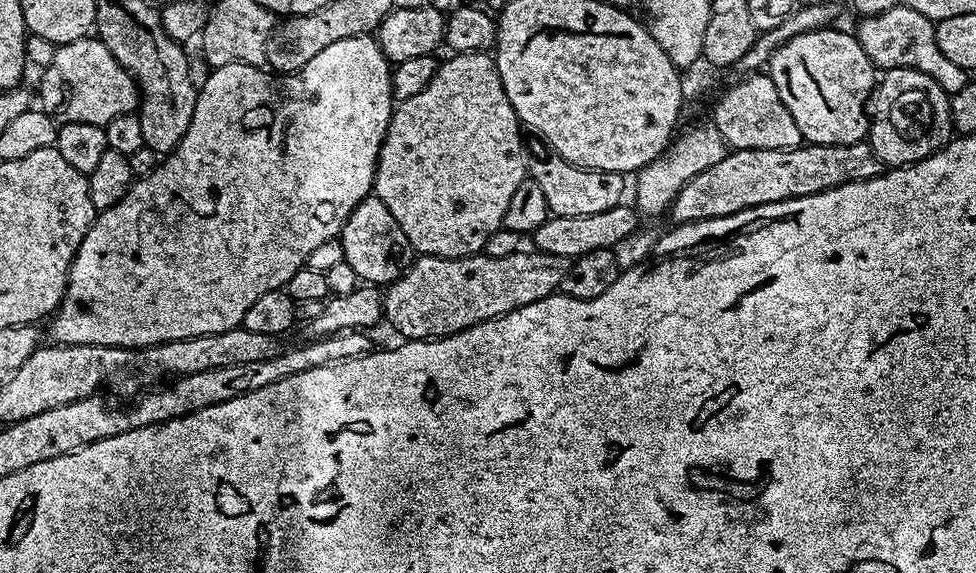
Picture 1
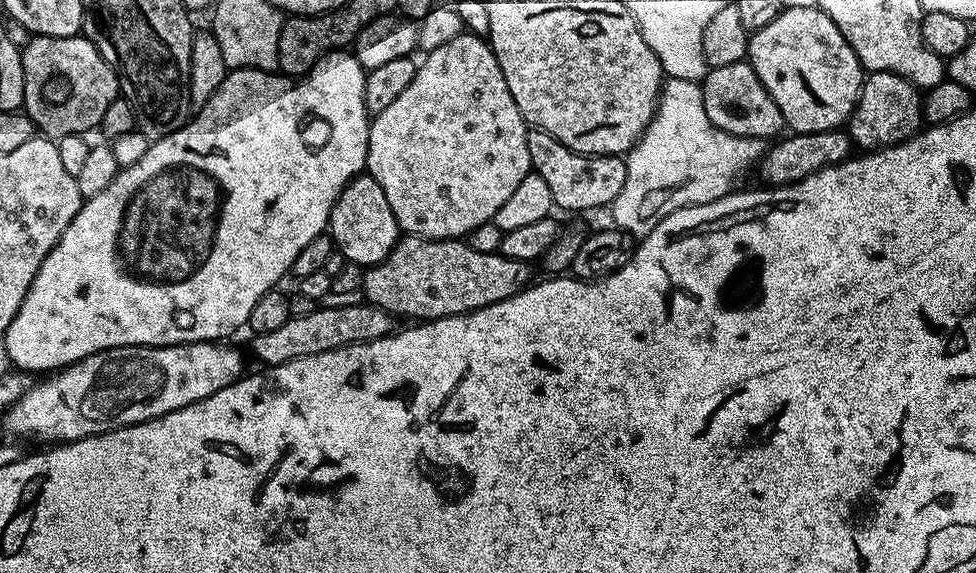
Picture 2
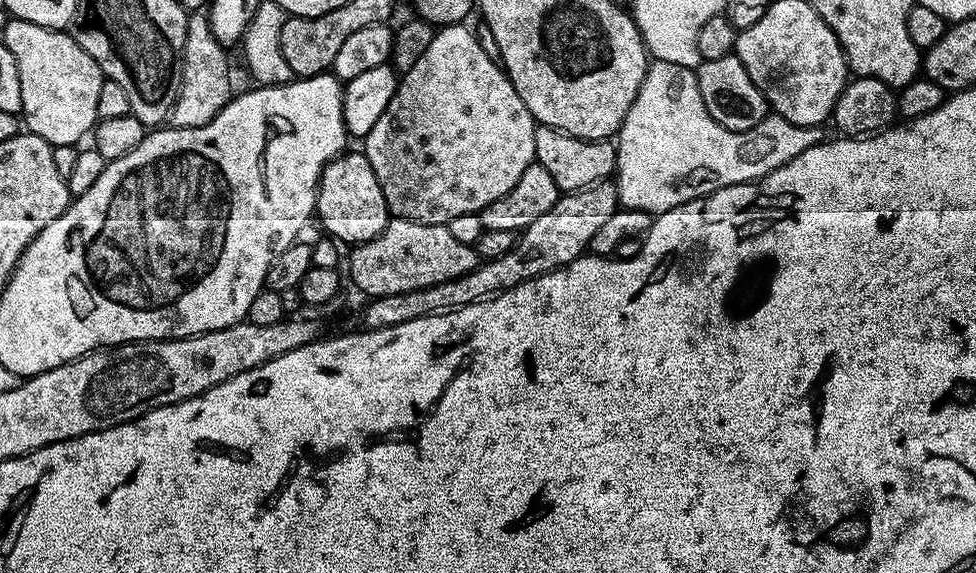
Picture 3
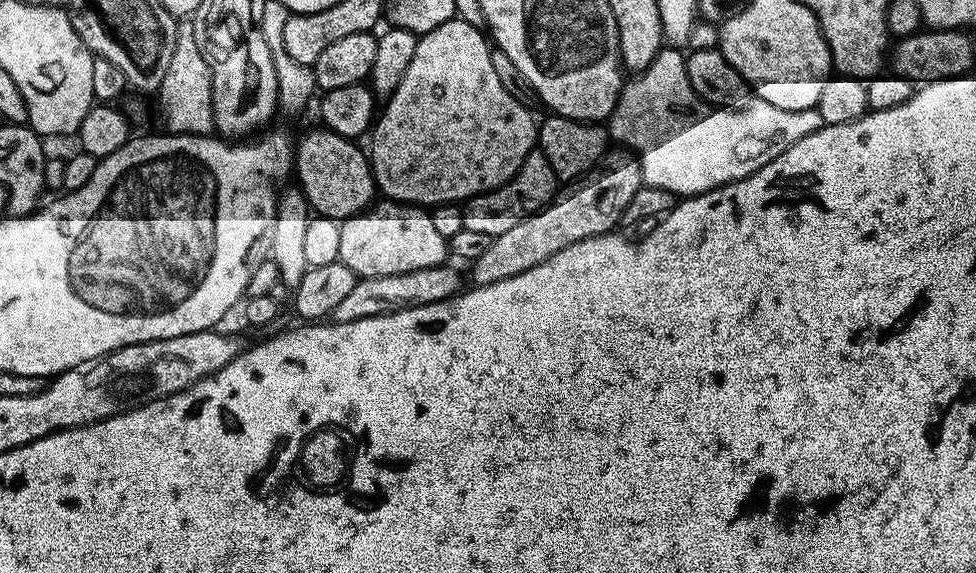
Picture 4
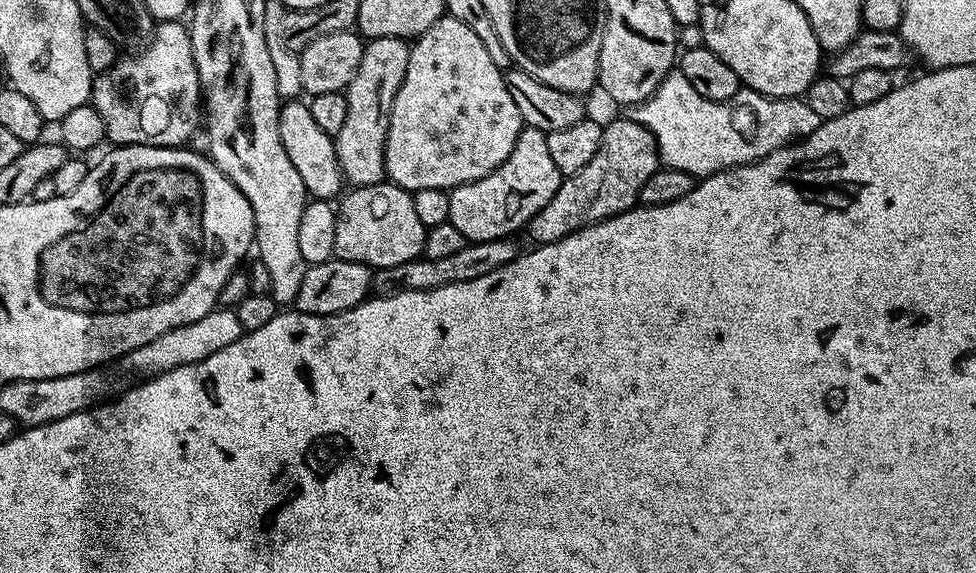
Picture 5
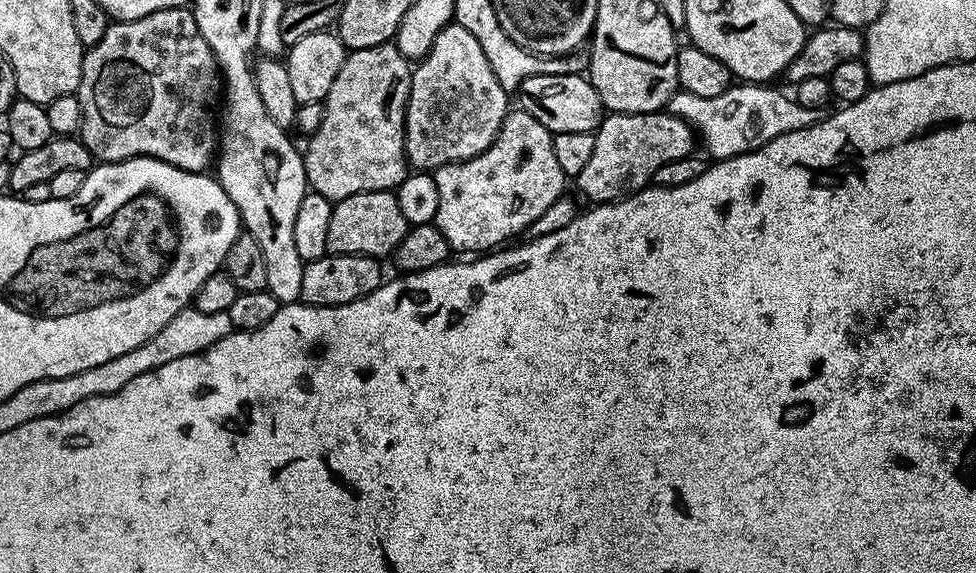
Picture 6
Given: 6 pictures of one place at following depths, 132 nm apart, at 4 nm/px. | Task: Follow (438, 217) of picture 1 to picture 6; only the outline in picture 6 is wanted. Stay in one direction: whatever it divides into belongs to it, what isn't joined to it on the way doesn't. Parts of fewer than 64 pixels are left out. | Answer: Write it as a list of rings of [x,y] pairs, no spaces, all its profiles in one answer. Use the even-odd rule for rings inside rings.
[[[455,22],[447,24],[438,34],[438,38],[434,38],[434,46],[430,46],[430,50],[412,69],[412,85],[404,115],[404,152],[408,156],[409,165],[416,170],[435,170],[447,164],[453,164],[459,160],[469,160],[482,154],[496,141],[498,130],[505,118],[508,117],[510,111],[508,100],[510,100],[510,93],[500,85],[498,78],[494,78],[494,70],[490,70],[490,62],[486,62],[486,54],[482,51],[482,46],[478,46],[474,34],[470,34],[470,30],[462,30],[462,26]]]

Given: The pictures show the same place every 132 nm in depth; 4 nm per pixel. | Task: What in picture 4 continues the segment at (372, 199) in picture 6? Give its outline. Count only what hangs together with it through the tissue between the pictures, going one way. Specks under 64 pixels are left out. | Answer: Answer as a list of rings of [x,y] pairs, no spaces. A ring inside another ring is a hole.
[[[384,198],[379,202],[365,208],[357,216],[347,216],[340,221],[342,234],[338,238],[338,260],[350,266],[356,277],[386,278],[386,274],[410,274],[414,270],[434,268],[449,259],[450,241],[438,234],[431,211],[415,204],[401,204],[399,200]]]

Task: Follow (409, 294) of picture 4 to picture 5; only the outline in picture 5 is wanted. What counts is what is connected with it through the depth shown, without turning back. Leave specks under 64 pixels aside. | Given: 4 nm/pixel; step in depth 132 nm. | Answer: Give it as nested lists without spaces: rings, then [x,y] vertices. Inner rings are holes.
[[[515,239],[478,240],[465,243],[458,254],[437,260],[411,260],[402,266],[375,269],[372,286],[377,293],[391,294],[393,292],[417,292],[418,290],[434,290],[438,286],[450,286],[454,282],[470,282],[474,278],[482,278],[482,274],[490,274],[490,270],[498,270],[506,266],[517,256],[522,248],[515,244]]]

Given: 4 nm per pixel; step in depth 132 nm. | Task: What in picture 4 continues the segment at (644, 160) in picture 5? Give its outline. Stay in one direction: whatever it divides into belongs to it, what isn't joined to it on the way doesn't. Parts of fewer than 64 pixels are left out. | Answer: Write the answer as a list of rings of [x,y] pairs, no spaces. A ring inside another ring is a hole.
[[[609,151],[595,168],[561,187],[536,215],[522,218],[522,222],[506,230],[506,234],[492,237],[489,248],[477,260],[471,261],[471,283],[481,288],[502,282],[502,278],[514,278],[514,274],[526,274],[526,270],[534,270],[534,266],[546,262],[546,258],[554,258],[558,250],[566,250],[566,246],[574,246],[574,242],[609,235],[615,229],[612,227],[623,221],[630,198],[634,198],[644,184],[639,159],[631,151],[623,151]]]

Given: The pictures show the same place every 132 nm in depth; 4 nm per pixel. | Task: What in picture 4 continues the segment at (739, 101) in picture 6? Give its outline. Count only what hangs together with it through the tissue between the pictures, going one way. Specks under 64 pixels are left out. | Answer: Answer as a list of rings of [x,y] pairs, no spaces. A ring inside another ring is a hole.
[[[665,46],[650,62],[645,72],[629,79],[623,85],[616,109],[610,117],[610,136],[613,141],[625,140],[627,147],[634,150],[640,162],[640,173],[644,175],[644,184],[650,188],[670,190],[677,198],[700,196],[724,184],[746,178],[762,166],[774,162],[778,154],[790,150],[794,142],[814,134],[824,127],[822,114],[807,108],[806,110],[778,110],[770,102],[753,99],[745,108],[713,108],[704,103],[690,86],[686,74],[685,53],[676,46]]]

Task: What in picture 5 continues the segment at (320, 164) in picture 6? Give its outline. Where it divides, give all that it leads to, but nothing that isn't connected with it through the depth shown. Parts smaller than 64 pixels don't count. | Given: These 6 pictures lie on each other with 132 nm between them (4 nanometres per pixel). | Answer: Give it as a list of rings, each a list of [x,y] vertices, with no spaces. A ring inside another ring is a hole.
[[[378,38],[368,40],[364,46],[362,62],[358,62],[358,74],[348,83],[346,95],[346,122],[342,122],[342,130],[336,137],[336,157],[340,163],[340,175],[349,185],[379,184],[385,179],[384,171],[384,147],[386,146],[386,134],[390,122],[390,110],[394,106],[394,98],[398,94],[398,86],[402,86],[402,78],[406,78],[406,62],[410,44],[407,40],[398,38]]]

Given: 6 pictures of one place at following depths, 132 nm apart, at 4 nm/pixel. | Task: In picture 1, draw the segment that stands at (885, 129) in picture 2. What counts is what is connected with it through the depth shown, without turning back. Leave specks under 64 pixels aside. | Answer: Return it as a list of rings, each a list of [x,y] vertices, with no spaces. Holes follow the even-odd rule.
[[[909,68],[887,69],[874,89],[866,137],[881,165],[905,168],[907,164],[916,164],[932,156],[953,139],[949,99],[949,93],[944,92],[930,74]]]

